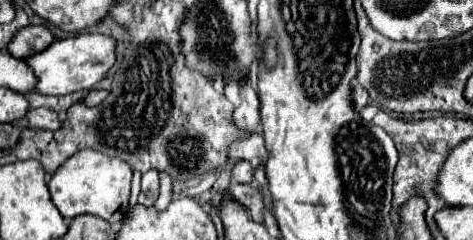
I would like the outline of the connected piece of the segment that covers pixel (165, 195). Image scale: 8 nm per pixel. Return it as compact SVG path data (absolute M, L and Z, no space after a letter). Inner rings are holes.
M165 172L159 173L160 187L159 187L159 197L156 201L154 207L157 211L165 210L169 204L172 202L172 179Z

